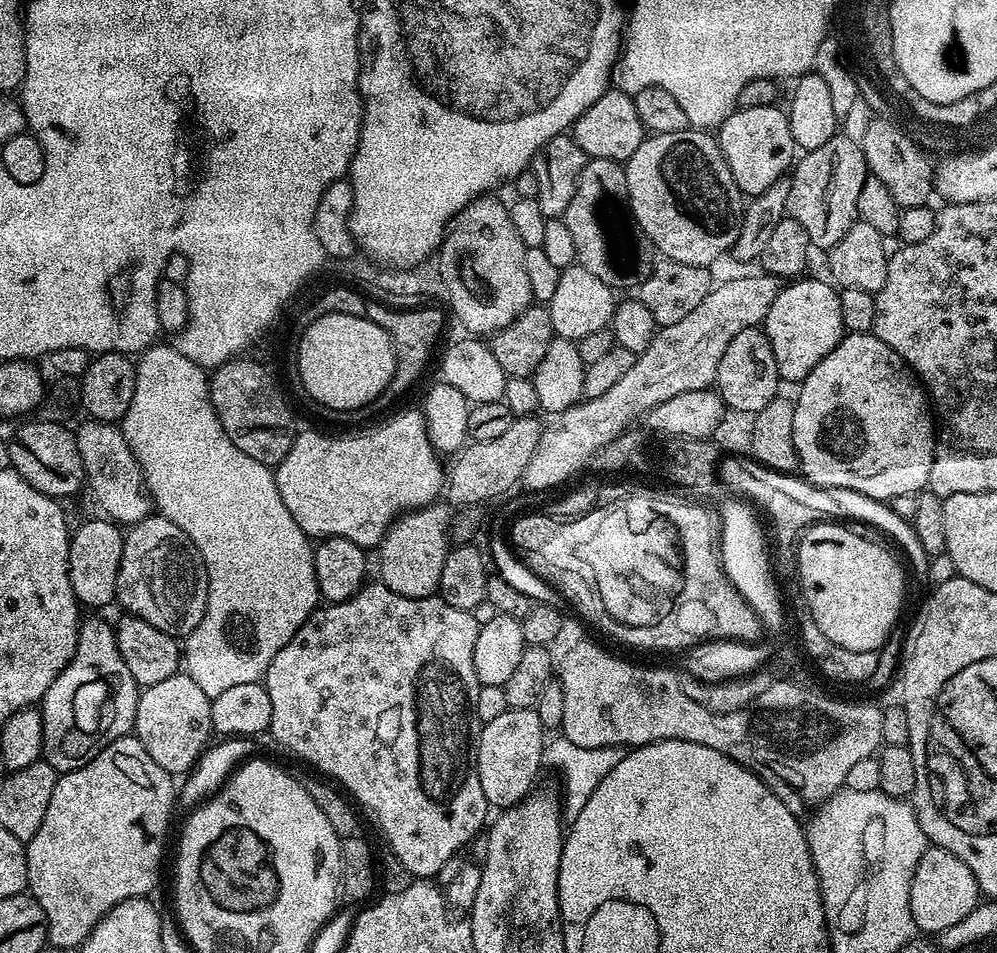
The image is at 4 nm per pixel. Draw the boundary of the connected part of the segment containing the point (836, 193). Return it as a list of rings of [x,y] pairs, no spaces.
[[[837,134],[834,138],[830,138],[830,142],[818,146],[818,150],[804,152],[795,161],[790,172],[790,194],[788,195],[786,212],[791,220],[798,222],[798,226],[802,226],[802,230],[806,230],[809,245],[813,249],[831,250],[840,241],[842,234],[846,234],[846,230],[850,230],[850,226],[856,223],[858,219],[856,215],[858,193],[862,190],[862,186],[868,180],[869,175],[868,163],[859,143],[852,141],[845,134]]]

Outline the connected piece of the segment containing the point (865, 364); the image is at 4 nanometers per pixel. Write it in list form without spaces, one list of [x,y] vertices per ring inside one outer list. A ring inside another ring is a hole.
[[[848,332],[843,340],[810,370],[810,374],[799,385],[800,393],[794,396],[796,409],[794,410],[794,450],[798,461],[799,471],[804,480],[812,485],[826,489],[845,488],[846,490],[856,490],[859,494],[869,495],[876,500],[890,502],[898,494],[917,494],[925,491],[928,487],[930,478],[930,466],[932,465],[932,456],[936,452],[936,437],[934,431],[934,412],[930,407],[929,397],[926,395],[926,389],[919,380],[916,379],[911,368],[904,363],[904,359],[886,342],[882,342],[872,332]]]

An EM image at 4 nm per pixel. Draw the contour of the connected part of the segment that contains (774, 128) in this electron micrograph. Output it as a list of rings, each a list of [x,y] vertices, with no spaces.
[[[775,103],[764,106],[737,107],[719,125],[718,143],[730,166],[730,174],[745,197],[751,198],[768,190],[774,182],[785,179],[798,156],[794,138],[790,134],[788,113]]]

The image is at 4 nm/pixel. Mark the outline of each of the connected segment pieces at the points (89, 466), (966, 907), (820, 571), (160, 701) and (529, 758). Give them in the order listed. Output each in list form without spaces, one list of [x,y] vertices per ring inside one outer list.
[[[85,419],[85,424],[75,429],[78,454],[82,454],[82,466],[87,487],[92,487],[92,496],[100,503],[100,508],[107,519],[121,525],[131,526],[150,515],[150,497],[144,486],[144,476],[140,472],[138,462],[130,450],[123,431],[116,424],[105,424],[103,420]]]
[[[929,846],[924,851],[918,862],[918,870],[914,870],[914,878],[910,882],[910,914],[921,933],[941,934],[961,922],[981,900],[978,882],[962,858],[954,858],[950,850],[935,846]]]
[[[817,522],[800,537],[794,552],[796,568],[800,571],[800,588],[808,603],[805,604],[806,610],[830,642],[838,642],[838,646],[846,646],[846,650],[875,652],[888,641],[888,635],[897,627],[896,619],[904,604],[904,572],[886,549],[843,526],[840,522]]]
[[[187,671],[175,672],[163,682],[141,691],[136,707],[134,735],[142,742],[146,754],[150,754],[162,770],[169,774],[188,774],[213,739],[211,709],[212,697],[202,691],[202,686],[198,686]]]
[[[509,707],[506,714],[479,729],[474,744],[478,782],[482,782],[482,794],[486,794],[493,809],[513,808],[533,791],[532,783],[544,764],[545,747],[546,729],[535,708]]]

